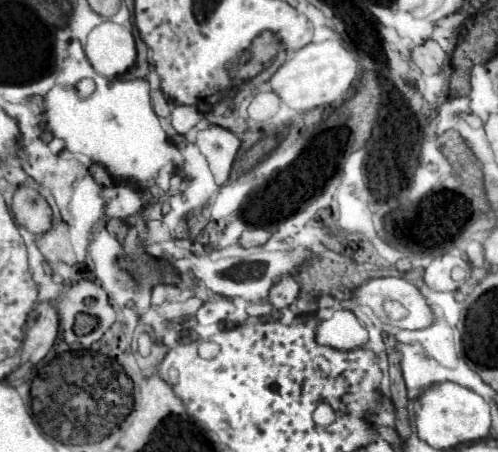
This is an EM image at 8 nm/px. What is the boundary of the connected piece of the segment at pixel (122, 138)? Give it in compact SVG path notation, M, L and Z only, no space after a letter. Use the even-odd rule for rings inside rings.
M70 40L70 58L64 64L58 84L44 98L46 120L54 136L66 140L66 150L82 152L100 162L118 180L132 180L136 186L150 186L158 178L158 170L166 164L184 166L184 158L166 138L158 116L150 106L148 80L108 80L100 76L88 62L78 40ZM82 78L94 78L96 90L88 98L80 98L76 90L64 90L62 84L76 84Z

